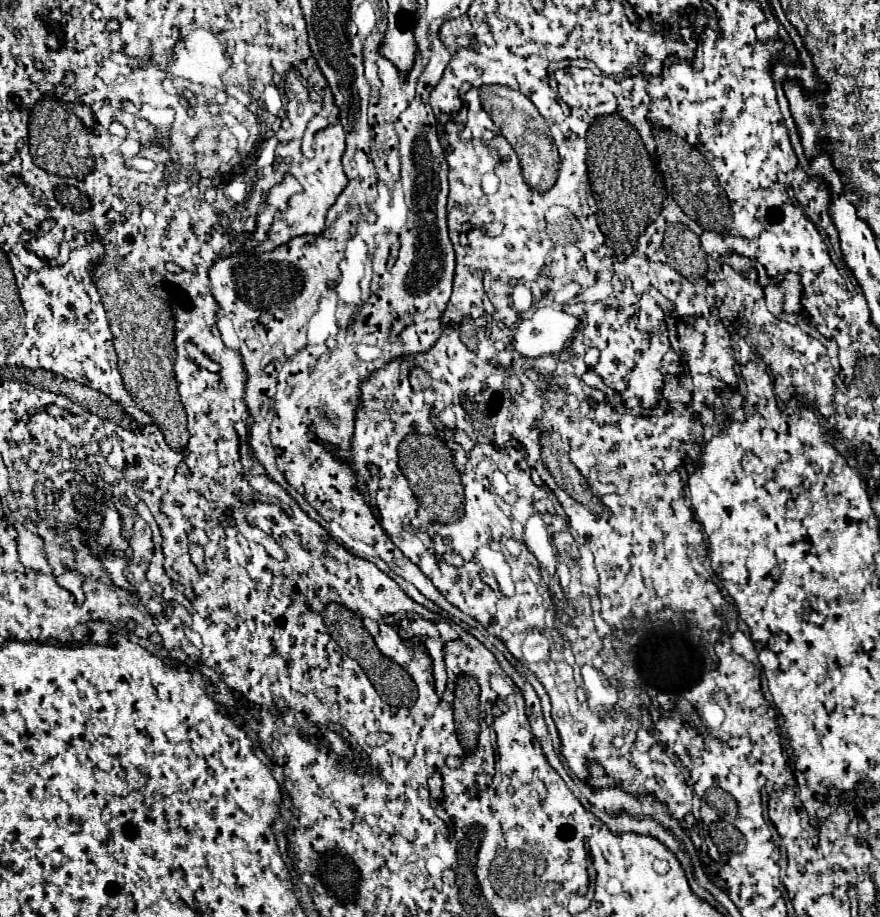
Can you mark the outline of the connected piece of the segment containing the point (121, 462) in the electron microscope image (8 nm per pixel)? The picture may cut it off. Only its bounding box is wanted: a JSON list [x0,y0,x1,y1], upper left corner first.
[109,433,127,469]

